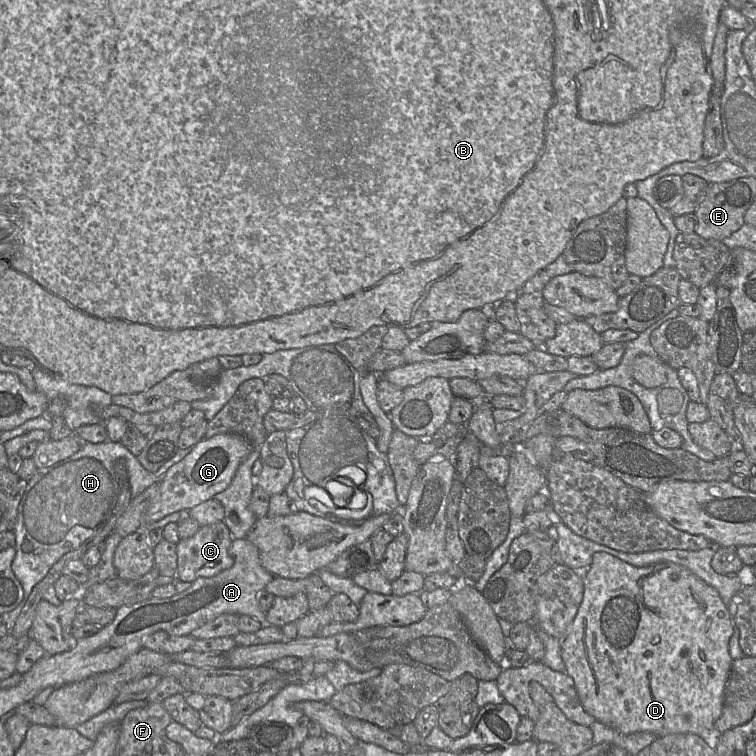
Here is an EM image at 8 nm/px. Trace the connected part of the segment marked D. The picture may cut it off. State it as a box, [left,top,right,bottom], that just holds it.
[561,552,734,748]

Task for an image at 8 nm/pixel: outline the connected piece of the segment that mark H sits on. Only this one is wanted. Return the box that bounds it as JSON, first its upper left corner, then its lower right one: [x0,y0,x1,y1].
[4,440,156,624]

